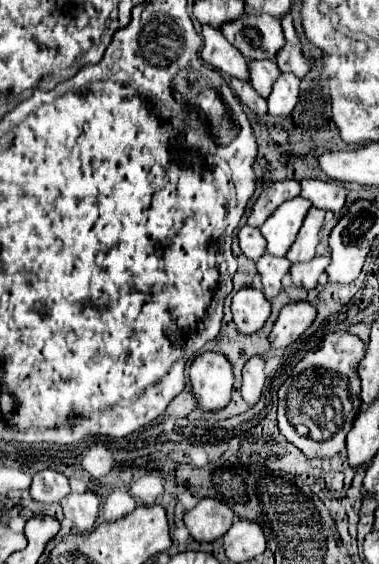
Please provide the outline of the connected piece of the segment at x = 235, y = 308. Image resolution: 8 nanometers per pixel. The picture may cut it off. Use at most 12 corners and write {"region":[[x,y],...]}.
{"region":[[256,288],[232,298],[238,334],[258,332],[270,302]]}

